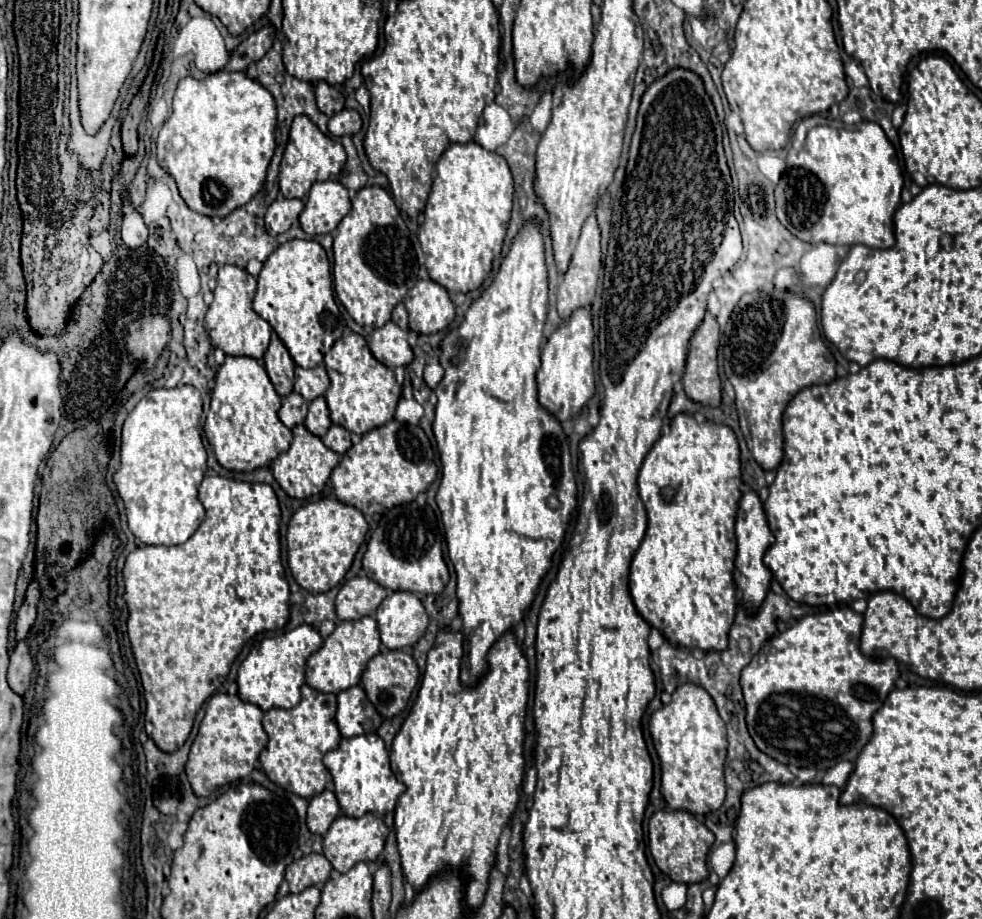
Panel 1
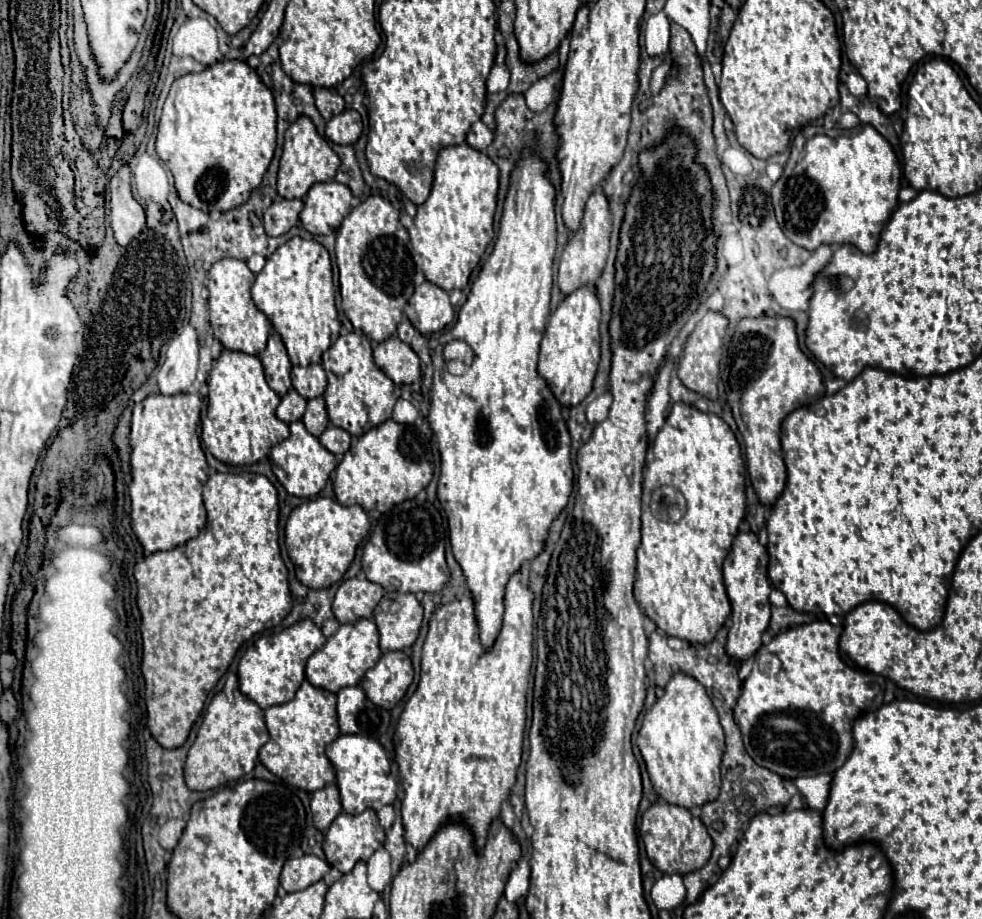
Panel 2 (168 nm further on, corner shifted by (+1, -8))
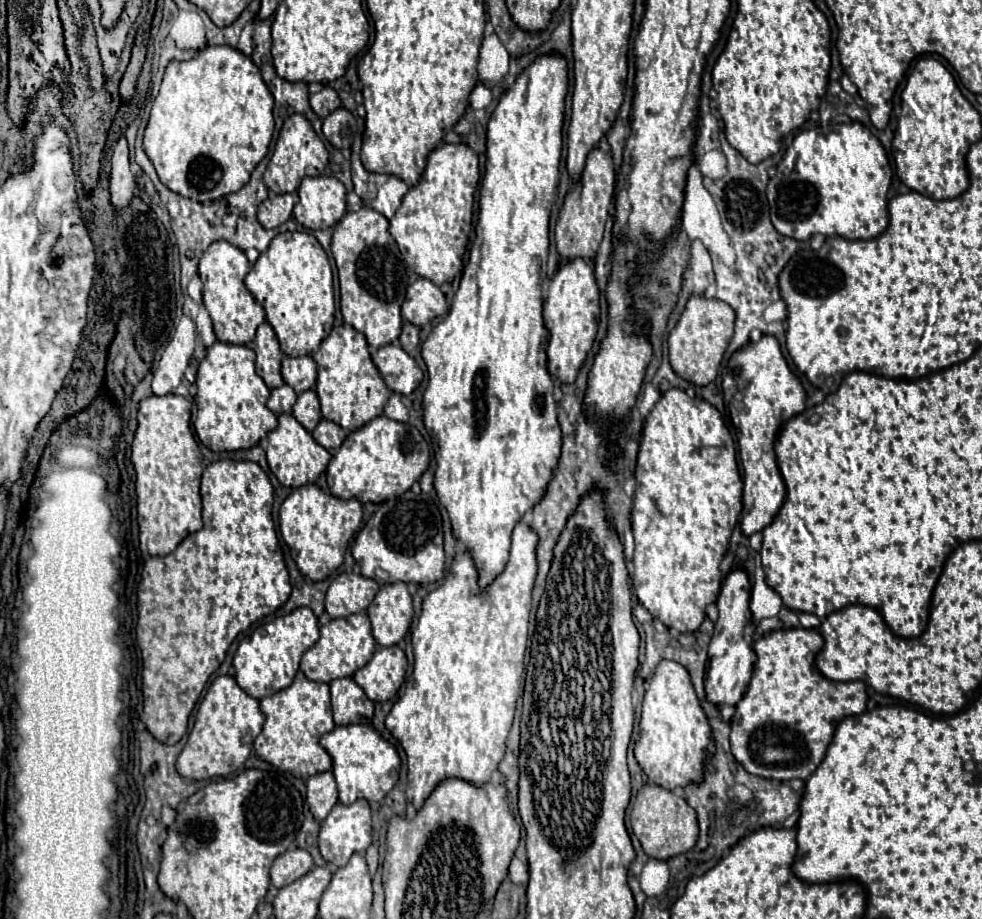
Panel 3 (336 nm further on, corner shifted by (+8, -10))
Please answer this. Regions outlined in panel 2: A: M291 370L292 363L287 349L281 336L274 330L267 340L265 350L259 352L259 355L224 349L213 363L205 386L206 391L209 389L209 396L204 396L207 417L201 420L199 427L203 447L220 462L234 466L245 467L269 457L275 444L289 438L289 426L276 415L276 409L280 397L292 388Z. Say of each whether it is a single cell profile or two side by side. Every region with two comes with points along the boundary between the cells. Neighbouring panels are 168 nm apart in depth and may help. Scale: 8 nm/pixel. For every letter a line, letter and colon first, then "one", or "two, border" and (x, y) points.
A: two, border (258, 355), (266, 383), (279, 397)

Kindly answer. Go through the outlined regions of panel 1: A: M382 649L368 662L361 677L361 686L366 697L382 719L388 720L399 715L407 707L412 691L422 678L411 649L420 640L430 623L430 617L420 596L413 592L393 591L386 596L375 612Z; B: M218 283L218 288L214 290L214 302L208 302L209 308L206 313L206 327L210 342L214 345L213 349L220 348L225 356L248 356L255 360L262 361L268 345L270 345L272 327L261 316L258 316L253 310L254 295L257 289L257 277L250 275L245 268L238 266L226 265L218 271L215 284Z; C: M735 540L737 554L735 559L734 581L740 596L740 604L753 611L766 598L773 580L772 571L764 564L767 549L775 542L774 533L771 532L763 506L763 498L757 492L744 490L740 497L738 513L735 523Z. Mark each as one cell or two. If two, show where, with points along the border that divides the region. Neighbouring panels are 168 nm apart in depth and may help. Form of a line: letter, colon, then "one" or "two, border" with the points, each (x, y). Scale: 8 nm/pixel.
A: two, border (382, 648), (406, 648), (410, 650)
B: one
C: one

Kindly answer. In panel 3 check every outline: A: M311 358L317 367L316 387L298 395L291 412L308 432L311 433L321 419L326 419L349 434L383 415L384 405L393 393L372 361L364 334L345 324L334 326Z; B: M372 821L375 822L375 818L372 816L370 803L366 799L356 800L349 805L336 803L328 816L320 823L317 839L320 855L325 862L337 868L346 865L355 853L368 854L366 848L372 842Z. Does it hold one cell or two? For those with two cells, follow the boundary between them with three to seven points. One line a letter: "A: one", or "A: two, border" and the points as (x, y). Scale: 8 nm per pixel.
A: two, border (315, 389), (320, 404), (322, 418)
B: one

